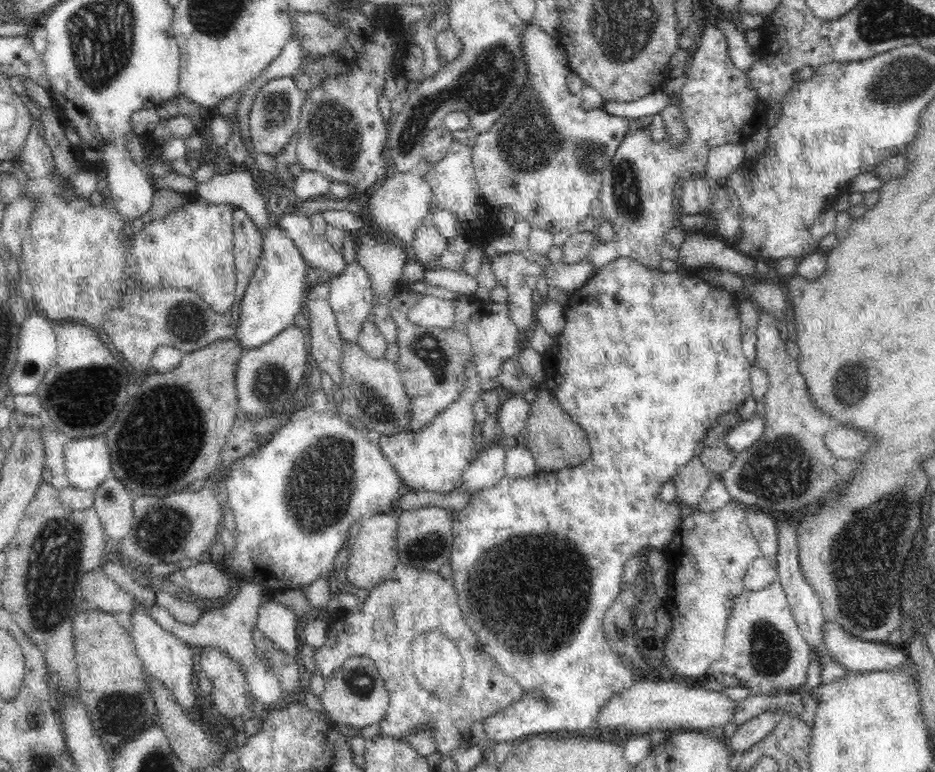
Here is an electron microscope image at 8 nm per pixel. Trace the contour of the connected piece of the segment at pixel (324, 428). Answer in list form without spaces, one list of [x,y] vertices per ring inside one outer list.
[[[322,388],[319,391],[310,391],[310,398],[308,398],[308,406],[306,408],[296,410],[285,424],[279,425],[273,433],[272,439],[258,447],[249,456],[233,463],[230,470],[222,477],[226,484],[228,503],[235,517],[235,531],[233,535],[235,536],[236,546],[233,557],[229,557],[225,553],[223,561],[214,562],[214,564],[240,581],[262,585],[265,589],[265,596],[272,597],[280,590],[301,590],[302,587],[312,584],[314,580],[326,577],[334,568],[336,554],[340,552],[342,547],[346,546],[350,526],[360,522],[363,518],[368,518],[370,515],[392,512],[392,501],[398,499],[402,493],[401,479],[383,456],[379,444],[370,442],[367,438],[368,432],[354,421],[350,421],[342,416],[339,412],[339,405],[330,403],[329,399],[328,395],[322,391]]]

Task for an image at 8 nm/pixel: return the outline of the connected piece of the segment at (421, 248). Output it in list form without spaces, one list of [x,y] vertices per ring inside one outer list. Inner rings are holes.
[[[423,221],[415,233],[412,244],[412,258],[426,269],[433,268],[435,266],[433,266],[432,262],[442,256],[447,243],[447,239],[442,237],[437,226]]]

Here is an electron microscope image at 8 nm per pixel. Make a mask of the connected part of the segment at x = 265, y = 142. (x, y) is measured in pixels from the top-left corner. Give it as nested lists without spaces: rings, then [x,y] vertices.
[[[284,76],[272,80],[260,88],[254,97],[249,112],[250,138],[256,153],[276,155],[289,142],[299,126],[299,116],[305,100],[304,92],[296,85],[292,77]]]

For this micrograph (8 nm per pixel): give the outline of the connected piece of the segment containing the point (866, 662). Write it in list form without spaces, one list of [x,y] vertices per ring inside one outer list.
[[[824,622],[822,637],[832,659],[848,671],[890,672],[906,664],[907,653],[903,646],[860,640],[849,632],[844,632],[844,629],[834,622]]]

